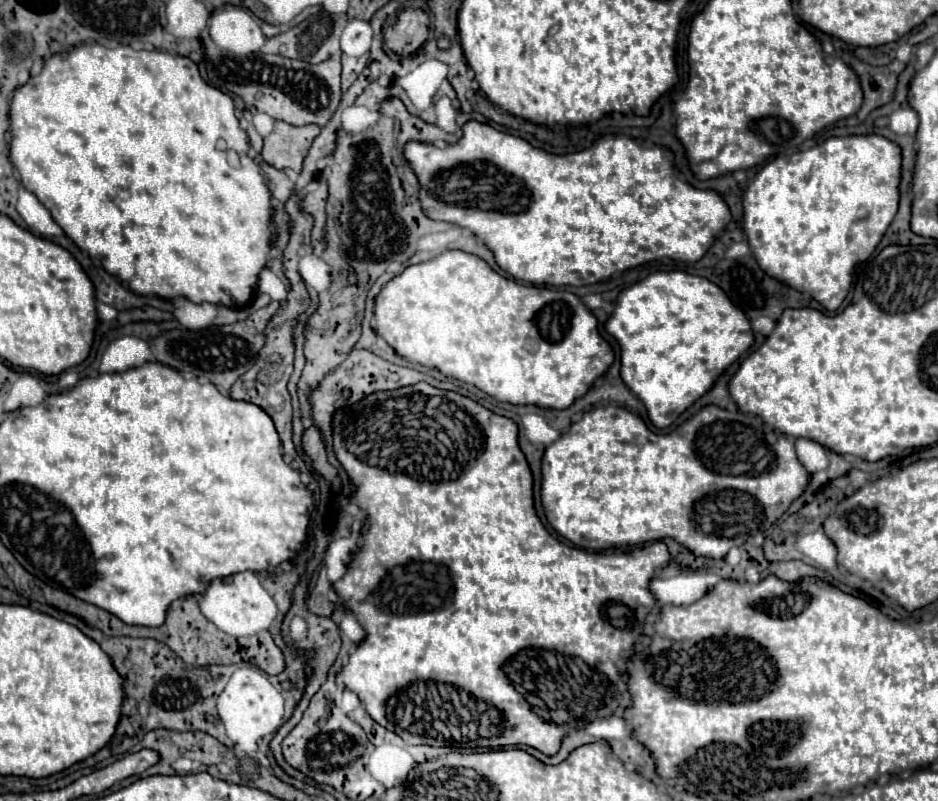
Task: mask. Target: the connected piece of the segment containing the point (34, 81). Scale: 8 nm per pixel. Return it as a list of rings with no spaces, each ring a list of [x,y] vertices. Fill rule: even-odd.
[[[98,43],[78,45],[64,53],[54,53],[42,63],[42,71],[30,77],[24,85],[18,85],[14,97],[10,101],[10,161],[16,165],[22,177],[22,185],[32,191],[40,203],[52,213],[54,221],[64,229],[64,233],[86,253],[98,255],[104,269],[116,275],[120,281],[128,283],[134,293],[140,295],[158,295],[164,299],[170,297],[186,297],[194,303],[222,303],[222,305],[244,305],[250,301],[260,269],[266,265],[266,257],[270,251],[270,189],[264,183],[264,175],[254,159],[248,159],[244,151],[248,149],[248,137],[240,129],[236,119],[236,109],[232,99],[206,85],[200,77],[198,67],[180,55],[170,55],[162,51],[134,51],[128,45],[120,45],[114,49],[102,47]],[[224,139],[230,149],[238,149],[240,167],[230,167],[226,161],[226,153],[216,149],[216,141]]]

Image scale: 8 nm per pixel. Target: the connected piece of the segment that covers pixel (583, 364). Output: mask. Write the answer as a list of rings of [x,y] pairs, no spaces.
[[[444,251],[438,257],[410,265],[392,277],[374,303],[374,325],[398,355],[438,369],[446,377],[476,385],[498,401],[566,409],[612,365],[612,347],[600,337],[596,317],[568,291],[522,285],[492,271],[488,263],[464,251]]]

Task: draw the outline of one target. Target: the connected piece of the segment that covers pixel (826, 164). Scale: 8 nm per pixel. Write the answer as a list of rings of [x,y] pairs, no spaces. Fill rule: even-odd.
[[[882,135],[830,137],[794,155],[768,161],[744,193],[744,233],[760,269],[796,291],[810,293],[822,307],[836,311],[852,285],[854,265],[868,259],[898,211],[900,147]]]

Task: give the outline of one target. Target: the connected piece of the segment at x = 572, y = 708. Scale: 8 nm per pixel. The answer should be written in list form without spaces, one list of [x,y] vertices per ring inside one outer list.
[[[416,383],[400,387],[396,391],[376,391],[354,405],[336,409],[332,417],[332,437],[334,455],[348,473],[352,485],[356,487],[356,491],[350,495],[350,501],[358,505],[358,509],[364,513],[364,523],[368,523],[368,531],[362,533],[362,545],[354,551],[352,559],[346,565],[346,575],[332,583],[332,589],[342,599],[340,605],[350,611],[366,631],[366,637],[350,653],[348,663],[338,671],[336,681],[344,683],[346,689],[358,695],[358,699],[366,705],[366,713],[376,723],[386,723],[386,729],[390,729],[390,721],[386,719],[386,715],[390,715],[390,719],[396,719],[396,703],[406,703],[414,689],[422,685],[414,681],[452,683],[454,687],[464,689],[478,701],[484,701],[502,713],[502,735],[482,739],[480,745],[492,749],[504,745],[530,745],[546,755],[554,755],[560,749],[562,737],[568,733],[568,727],[574,729],[598,717],[608,717],[620,707],[620,699],[626,697],[626,683],[614,663],[620,659],[622,651],[634,645],[636,637],[640,635],[640,627],[646,623],[650,607],[656,605],[652,593],[648,591],[648,581],[654,577],[656,569],[668,565],[670,561],[664,543],[656,541],[626,553],[606,555],[568,547],[554,539],[540,523],[532,505],[532,473],[524,453],[518,447],[518,425],[512,419],[494,415],[476,401],[454,391],[442,391],[428,383]]]

